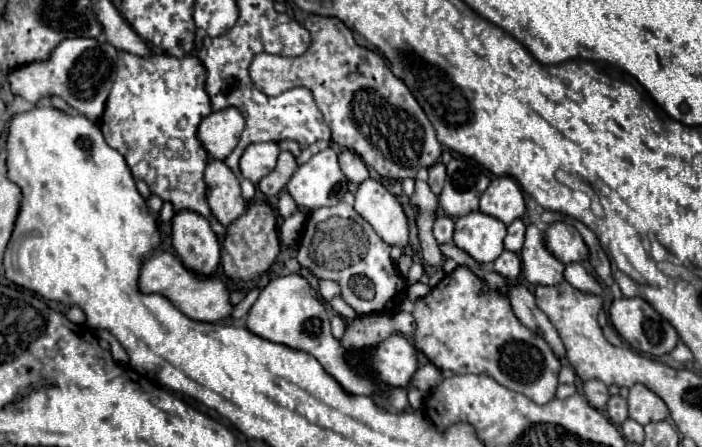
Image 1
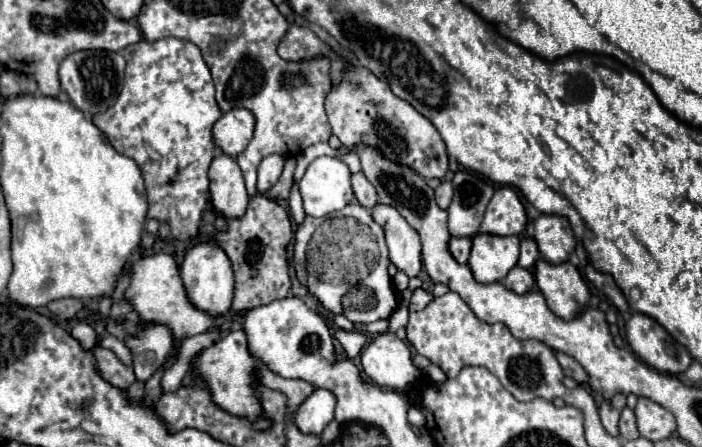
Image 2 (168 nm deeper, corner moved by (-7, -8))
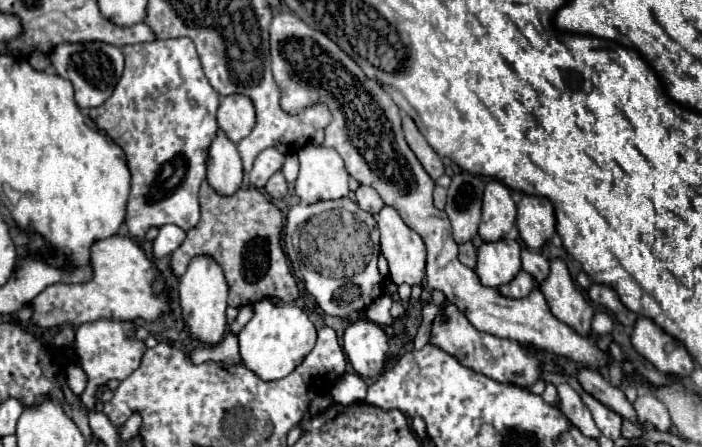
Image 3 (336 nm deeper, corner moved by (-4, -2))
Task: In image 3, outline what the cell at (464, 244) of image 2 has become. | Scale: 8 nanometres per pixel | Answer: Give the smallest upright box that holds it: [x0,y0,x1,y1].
[458,242,476,268]

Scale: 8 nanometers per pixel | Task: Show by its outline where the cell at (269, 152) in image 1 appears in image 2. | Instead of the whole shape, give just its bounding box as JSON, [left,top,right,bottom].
[257,154,283,194]

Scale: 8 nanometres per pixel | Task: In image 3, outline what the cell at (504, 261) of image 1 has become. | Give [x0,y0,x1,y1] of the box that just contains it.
[498,270,534,298]

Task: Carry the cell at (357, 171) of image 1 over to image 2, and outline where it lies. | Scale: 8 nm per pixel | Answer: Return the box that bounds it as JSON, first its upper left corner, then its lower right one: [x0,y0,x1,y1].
[351,172,379,208]

